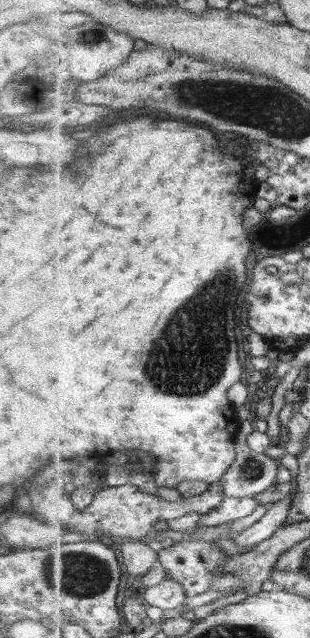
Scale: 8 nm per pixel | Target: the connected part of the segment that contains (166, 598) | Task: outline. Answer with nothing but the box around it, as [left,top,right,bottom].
[143,578,188,610]

